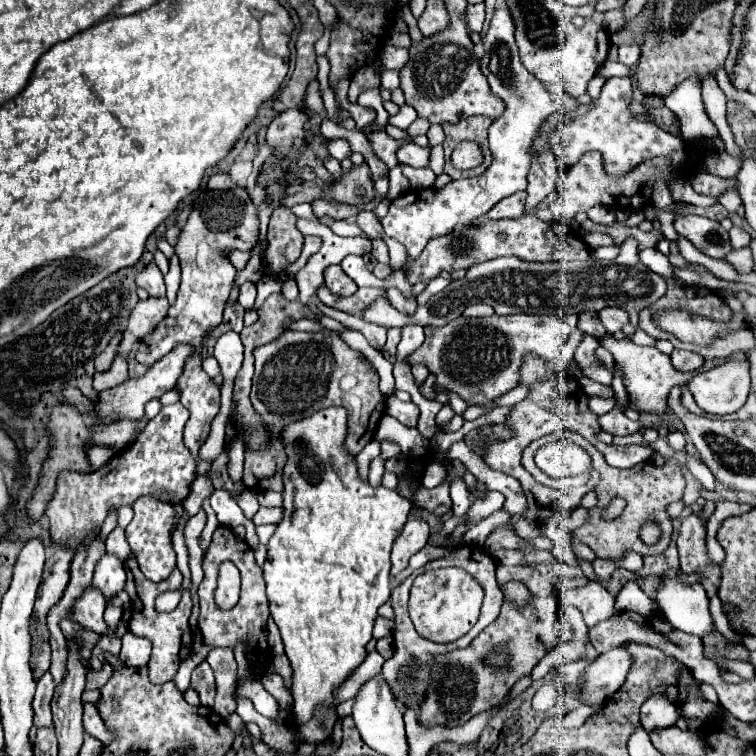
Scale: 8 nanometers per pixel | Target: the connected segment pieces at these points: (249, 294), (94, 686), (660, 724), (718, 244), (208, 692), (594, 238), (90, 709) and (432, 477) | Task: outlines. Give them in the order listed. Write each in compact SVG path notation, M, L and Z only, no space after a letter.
M245 282L239 291L238 303L244 308L249 309L254 306L257 296L256 284Z
M110 664L102 665L102 670L96 672L94 669L86 668L86 690L98 690L102 688L110 678Z
M652 696L642 704L640 724L646 732L652 732L674 726L678 716L680 716L680 708L676 704L672 704L664 696Z
M678 216L674 222L678 234L690 240L700 252L710 258L724 260L726 254L732 252L732 244L728 232L720 226L720 222L702 218L702 216Z
M207 661L200 663L192 672L190 688L198 692L202 706L210 706L210 708L214 706L216 682L214 682L214 672Z
M586 232L584 234L584 242L590 246L590 248L598 248L598 246L612 246L612 238L606 236L606 234L590 234Z
M84 702L84 728L86 728L86 732L90 736L98 738L102 744L108 744L112 740L112 736L114 736L114 732L106 730L96 706L90 704L90 702Z
M432 462L428 464L422 475L422 485L426 488L434 488L437 484L441 484L446 478L446 469L441 462Z

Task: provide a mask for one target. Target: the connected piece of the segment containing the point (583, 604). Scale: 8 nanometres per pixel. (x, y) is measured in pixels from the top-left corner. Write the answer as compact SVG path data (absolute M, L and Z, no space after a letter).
M588 582L582 588L562 592L562 598L584 614L586 626L596 626L600 620L608 620L614 614L614 596L598 582Z

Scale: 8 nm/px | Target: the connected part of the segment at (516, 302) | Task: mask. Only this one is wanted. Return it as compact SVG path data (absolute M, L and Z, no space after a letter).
M628 238L620 246L620 254L614 260L526 262L516 256L508 256L474 264L468 268L462 280L454 280L448 288L434 294L422 308L414 312L412 318L398 312L386 298L378 298L368 310L364 310L362 318L388 328L402 328L410 320L422 326L444 326L458 318L466 306L476 302L490 304L496 314L558 314L560 310L580 314L584 310L600 312L606 306L622 306L630 312L630 322L638 324L638 312L656 302L656 274L640 264L636 240Z

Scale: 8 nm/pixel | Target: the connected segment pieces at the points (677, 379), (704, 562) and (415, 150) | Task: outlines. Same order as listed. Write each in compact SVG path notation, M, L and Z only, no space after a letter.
M610 334L604 338L602 346L612 352L616 364L622 368L622 372L624 372L624 386L626 386L626 390L628 390L628 394L630 394L630 400L632 400L632 406L634 406L634 408L644 410L644 412L658 412L658 414L662 414L662 412L666 410L666 396L668 396L670 388L672 388L672 386L680 386L680 388L682 388L682 394L684 394L684 396L682 396L682 404L684 404L690 412L694 412L694 414L698 414L698 416L708 416L702 408L698 408L698 404L694 402L692 392L686 388L686 384L688 384L688 380L694 376L694 372L686 372L686 374L678 372L678 370L672 366L670 356L658 352L654 346L652 346L652 348L636 346L636 344L632 344L628 338L624 338L624 340L614 340Z
M690 514L682 520L680 536L678 536L678 552L680 552L680 570L686 574L702 574L700 584L708 592L708 598L717 593L721 581L720 566L712 564L706 548L706 526L696 516Z
M404 144L397 151L397 160L400 164L412 166L412 168L428 168L430 148L422 148L422 146L416 146L416 144Z

